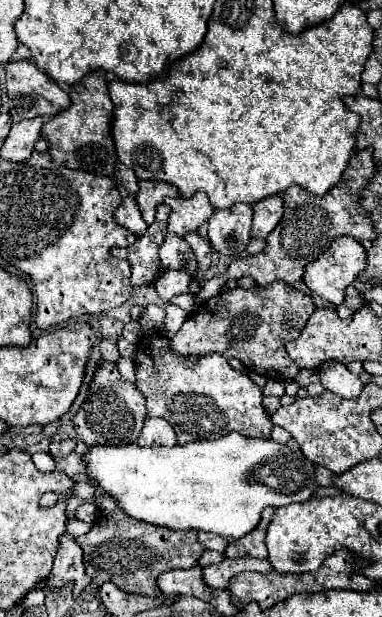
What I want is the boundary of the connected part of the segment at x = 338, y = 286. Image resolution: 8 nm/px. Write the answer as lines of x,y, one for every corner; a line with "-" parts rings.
339,237
335,239
335,243
331,243
331,249
325,251
323,255
319,255
317,261
313,261
305,273
303,273
303,281
305,285
319,297
323,297
325,301
339,305
345,301
345,287
349,287
359,273
365,269
365,249
359,241
351,239
351,237

